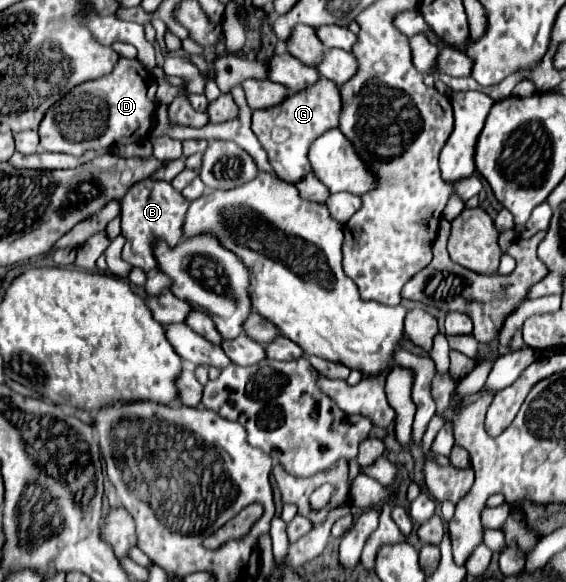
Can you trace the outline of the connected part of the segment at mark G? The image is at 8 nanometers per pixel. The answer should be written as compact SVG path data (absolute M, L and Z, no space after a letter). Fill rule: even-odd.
M318 78L318 84L312 84L310 88L304 88L302 92L290 94L282 104L274 108L254 110L252 112L252 130L256 138L260 140L262 148L268 152L268 162L274 168L276 176L288 184L300 182L310 172L310 162L306 158L308 146L326 130L338 126L338 114L340 114L340 94L338 86L328 78ZM284 128L290 132L288 140L278 144L272 140L272 130Z

